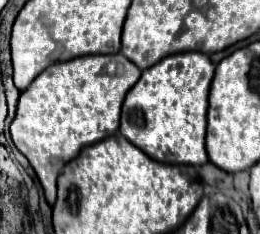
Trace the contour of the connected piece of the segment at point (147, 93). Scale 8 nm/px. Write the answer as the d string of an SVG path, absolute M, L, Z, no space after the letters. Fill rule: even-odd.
M199 51L175 53L143 71L123 101L121 135L145 151L151 159L171 165L205 165L207 99L215 65Z

